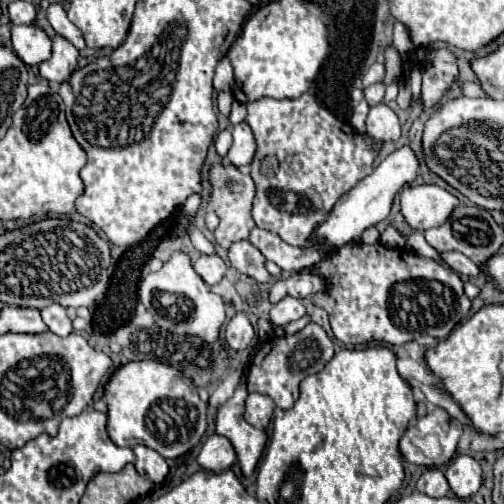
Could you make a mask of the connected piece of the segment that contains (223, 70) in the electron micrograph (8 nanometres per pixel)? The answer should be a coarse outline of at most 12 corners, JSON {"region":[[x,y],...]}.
{"region":[[225,56],[215,70],[215,90],[231,90],[233,66]]}

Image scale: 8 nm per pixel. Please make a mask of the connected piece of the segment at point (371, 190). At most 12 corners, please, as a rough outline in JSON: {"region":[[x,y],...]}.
{"region":[[409,144],[339,198],[315,230],[329,248],[389,216],[419,172]]}

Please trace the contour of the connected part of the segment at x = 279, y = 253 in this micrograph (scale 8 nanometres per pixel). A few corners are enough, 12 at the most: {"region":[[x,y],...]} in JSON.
{"region":[[257,228],[249,242],[285,272],[321,262],[325,250],[289,246]]}

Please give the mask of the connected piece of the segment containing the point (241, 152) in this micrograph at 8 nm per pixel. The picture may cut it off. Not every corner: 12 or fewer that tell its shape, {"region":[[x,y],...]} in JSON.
{"region":[[245,122],[233,126],[227,154],[235,166],[251,164],[255,138]]}

